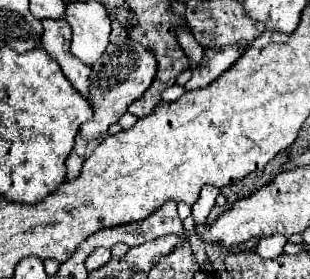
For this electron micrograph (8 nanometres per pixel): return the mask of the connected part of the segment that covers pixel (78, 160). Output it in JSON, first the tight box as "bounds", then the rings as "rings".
{"bounds":[66,153,84,181],"rings":[[[72,153],[72,155],[68,157],[68,161],[66,161],[66,167],[68,167],[68,171],[66,171],[66,179],[68,179],[68,181],[72,181],[72,179],[76,179],[76,177],[80,175],[82,161],[84,161],[84,157],[78,157],[76,153]]]}

